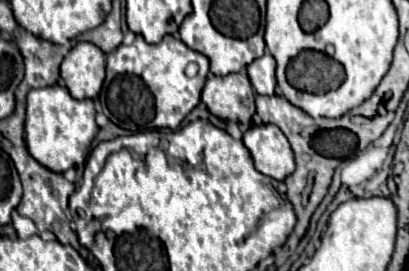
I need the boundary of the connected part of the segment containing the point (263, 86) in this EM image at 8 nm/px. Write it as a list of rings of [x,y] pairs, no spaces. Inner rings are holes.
[[[269,51],[247,67],[247,75],[249,75],[249,79],[253,83],[253,89],[257,94],[275,95],[275,87],[277,87],[275,59],[273,59],[273,55]]]

